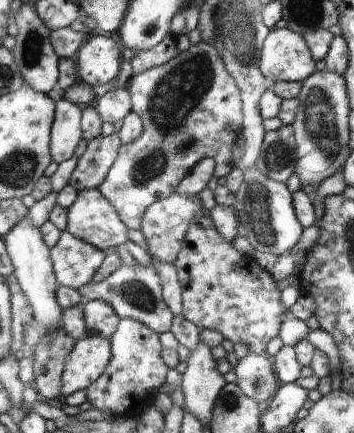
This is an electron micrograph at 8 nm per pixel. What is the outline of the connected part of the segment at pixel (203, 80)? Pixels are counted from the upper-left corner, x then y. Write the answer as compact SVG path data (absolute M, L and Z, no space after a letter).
M202 41L191 45L184 53L178 52L174 59L160 67L153 67L140 75L134 74L127 90L130 93L132 112L142 119L142 133L132 143L120 146L106 181L97 188L115 206L128 229L140 229L143 215L151 203L170 197L172 187L178 187L178 183L201 159L214 159L216 179L230 173L232 151L243 127L242 92L236 87L235 79L220 59L219 52L211 44Z

